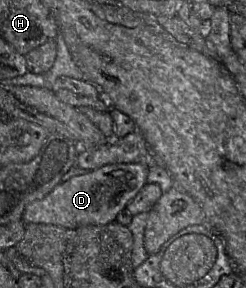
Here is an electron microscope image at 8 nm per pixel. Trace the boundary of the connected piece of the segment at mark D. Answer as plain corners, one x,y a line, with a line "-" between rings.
115,163
75,176
56,185
45,197
26,206
22,221
76,229
88,225
106,225
117,221
117,215
146,184
149,168
140,163

